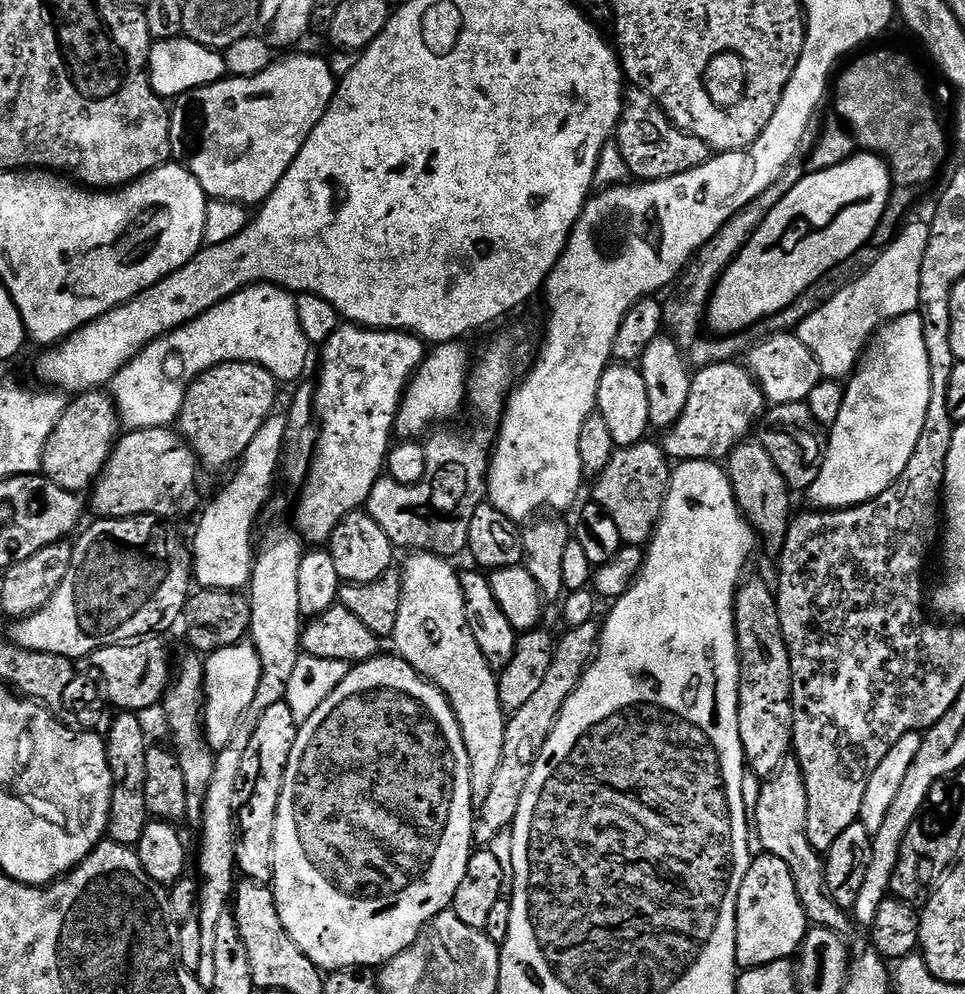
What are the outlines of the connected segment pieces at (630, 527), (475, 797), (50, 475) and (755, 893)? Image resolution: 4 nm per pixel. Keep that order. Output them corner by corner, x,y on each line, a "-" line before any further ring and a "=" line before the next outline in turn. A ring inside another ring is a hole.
641,442
629,448
617,448
614,458
610,458
606,470
595,477
591,499
612,521
618,525
621,545
647,545
654,533
660,515
664,513
664,503
668,497
668,484
674,471
667,454
659,443
=
417,552
409,557
402,567
402,598
390,640
396,643
395,655
429,680
454,710
470,758
472,803
479,806
490,798
490,786
494,786
494,776
502,763
506,714
498,698
498,676
482,658
482,650
478,650
478,642
470,634
460,572
433,552
=
104,390
81,392
68,400
68,408
58,418
58,426
54,426
54,434
46,442
44,451
43,475
50,482
62,486
68,492
84,494
96,483
100,472
112,453
122,425
120,413
116,410
116,401
=
767,854
755,857
746,874
742,878
742,890
738,890
738,906
736,907
736,963
741,969
761,968
770,962
778,962
795,957
800,945
809,930
808,916
802,910
802,902
798,898
798,890
794,886
794,878
790,874
790,866
782,862
782,858
774,858

